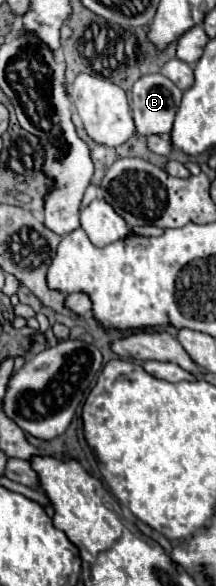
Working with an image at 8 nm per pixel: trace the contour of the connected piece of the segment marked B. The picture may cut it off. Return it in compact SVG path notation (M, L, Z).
M163 74L139 78L133 86L133 120L143 136L167 134L181 102L181 90Z

